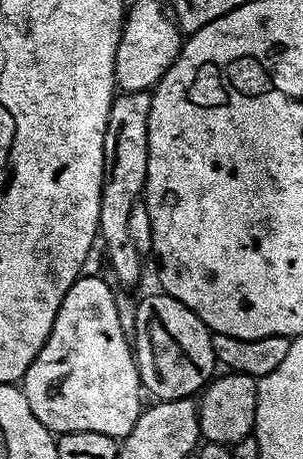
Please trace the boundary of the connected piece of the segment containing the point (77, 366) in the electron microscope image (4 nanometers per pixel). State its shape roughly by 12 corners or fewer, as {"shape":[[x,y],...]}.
{"shape":[[100,277],[66,291],[22,388],[54,435],[122,439],[140,372]]}

